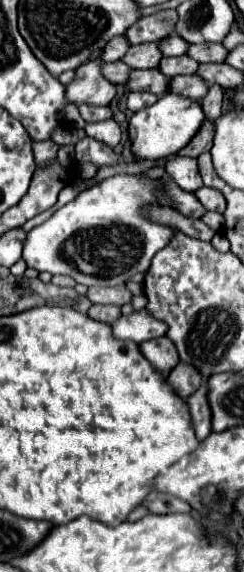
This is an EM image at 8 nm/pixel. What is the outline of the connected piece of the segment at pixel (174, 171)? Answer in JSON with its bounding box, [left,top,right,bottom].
[165,157,203,193]

